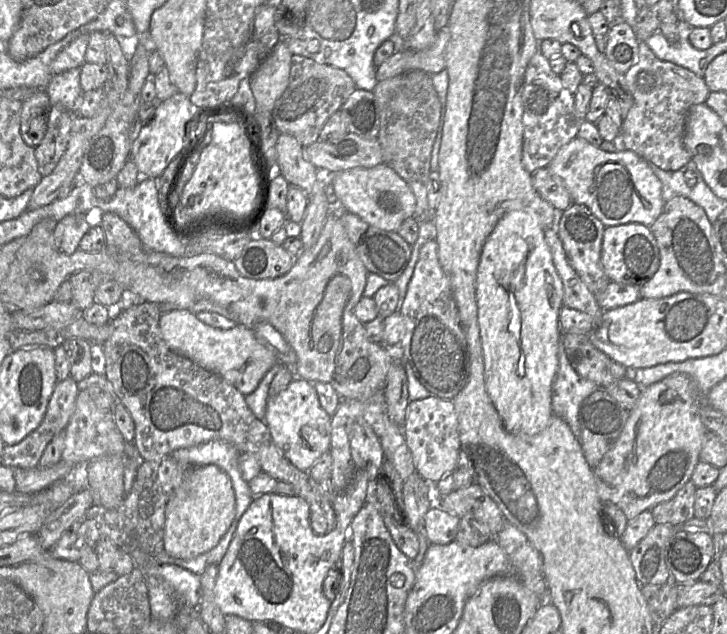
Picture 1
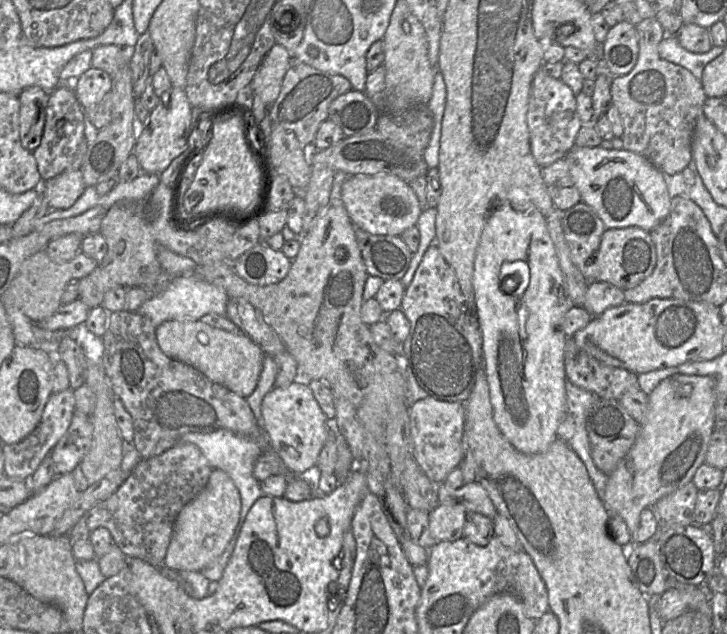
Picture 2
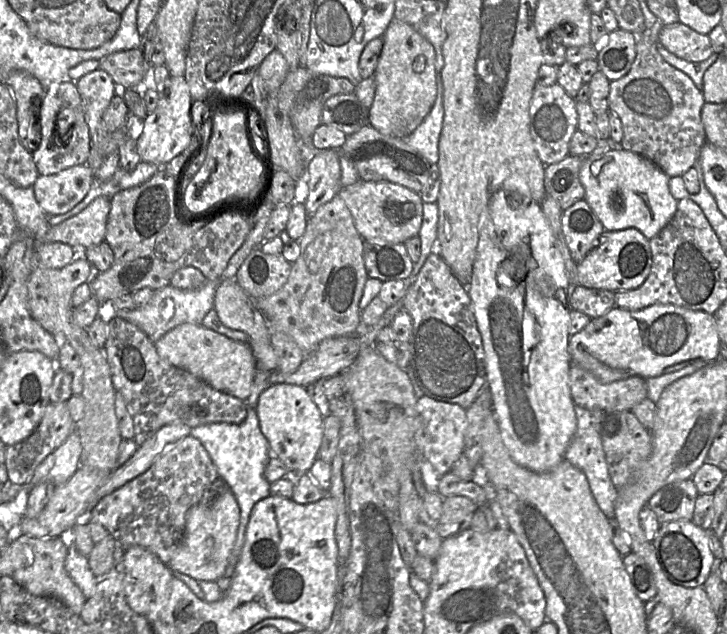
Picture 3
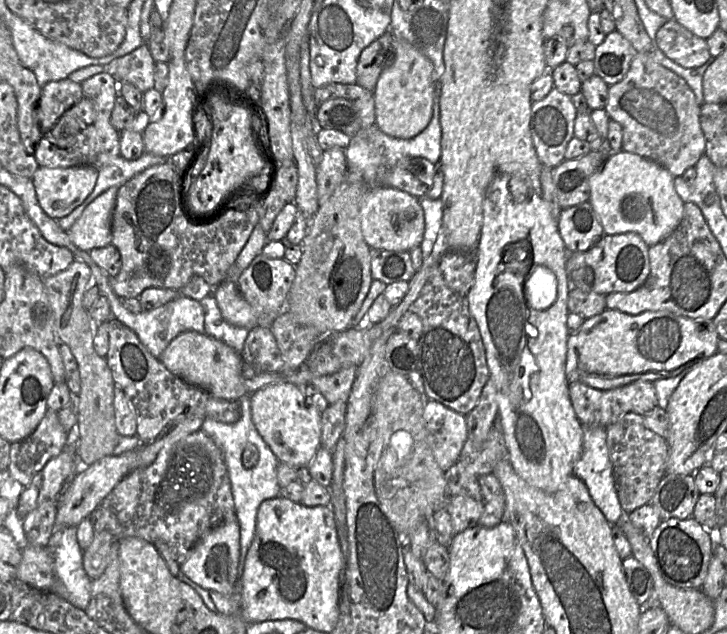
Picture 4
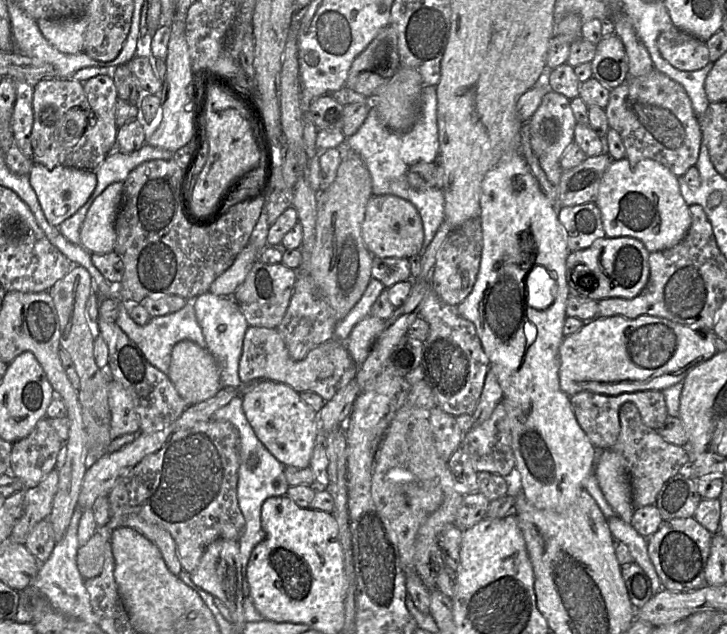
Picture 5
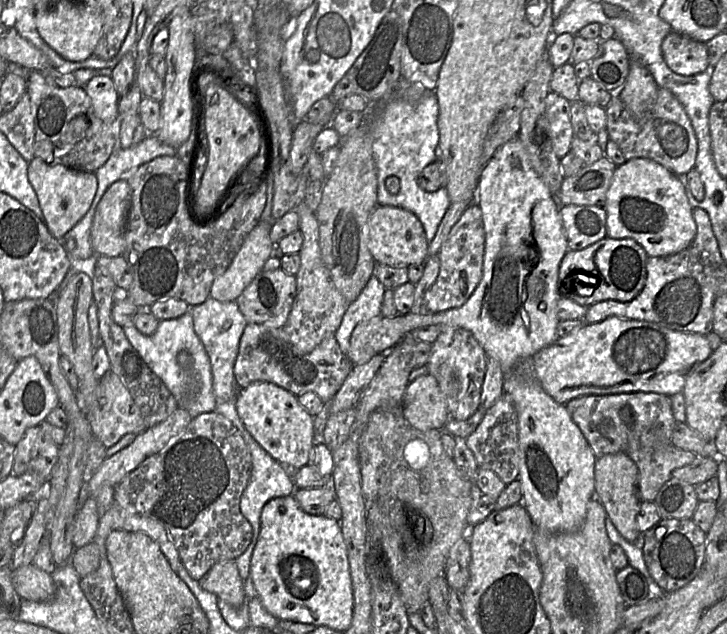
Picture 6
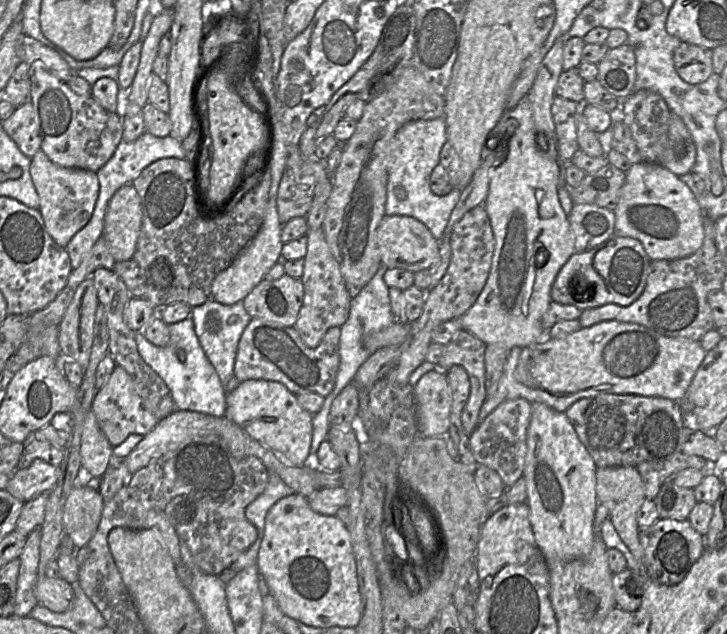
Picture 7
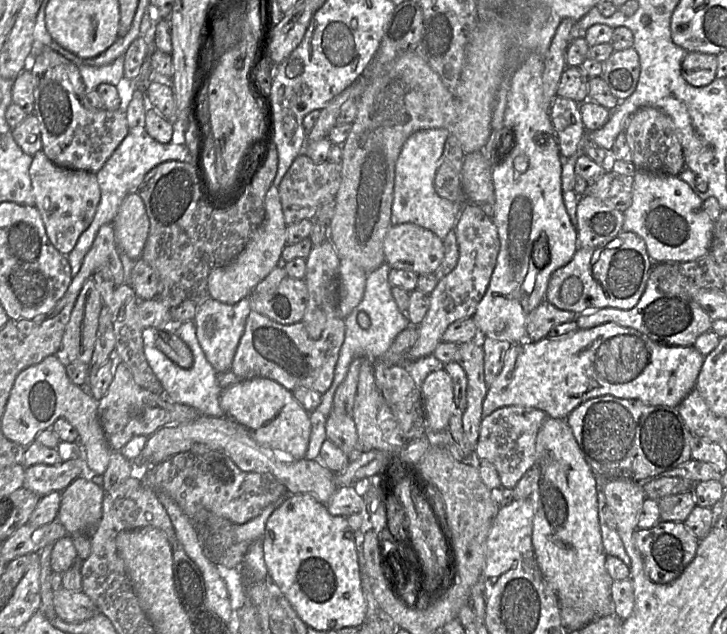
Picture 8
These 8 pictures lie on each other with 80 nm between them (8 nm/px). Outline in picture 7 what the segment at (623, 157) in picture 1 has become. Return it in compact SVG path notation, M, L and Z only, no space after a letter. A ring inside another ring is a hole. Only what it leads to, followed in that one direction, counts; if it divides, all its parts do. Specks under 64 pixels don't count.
M639 162L625 172L626 179L621 189L615 210L615 236L627 236L639 240L650 260L678 259L695 253L703 244L704 213L690 188L664 166Z

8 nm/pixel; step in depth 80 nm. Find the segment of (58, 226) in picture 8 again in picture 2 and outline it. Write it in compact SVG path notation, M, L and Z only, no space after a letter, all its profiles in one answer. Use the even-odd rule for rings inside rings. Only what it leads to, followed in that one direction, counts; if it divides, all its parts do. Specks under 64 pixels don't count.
M80 169L67 170L43 180L38 188L48 203L49 209L67 209L81 196L86 184Z

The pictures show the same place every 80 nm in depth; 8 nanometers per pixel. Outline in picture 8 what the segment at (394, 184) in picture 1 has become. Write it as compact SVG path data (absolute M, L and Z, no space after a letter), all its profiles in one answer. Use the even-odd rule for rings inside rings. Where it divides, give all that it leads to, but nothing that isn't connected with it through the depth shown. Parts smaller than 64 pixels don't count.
M413 223L391 225L384 239L384 255L393 269L433 274L444 258L443 240Z

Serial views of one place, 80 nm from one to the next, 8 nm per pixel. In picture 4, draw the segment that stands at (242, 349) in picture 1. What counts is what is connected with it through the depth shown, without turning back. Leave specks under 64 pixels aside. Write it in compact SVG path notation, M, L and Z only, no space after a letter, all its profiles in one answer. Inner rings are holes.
M185 331L162 352L159 361L187 384L201 388L214 397L238 401L248 394L242 376L242 359L231 347L205 333Z

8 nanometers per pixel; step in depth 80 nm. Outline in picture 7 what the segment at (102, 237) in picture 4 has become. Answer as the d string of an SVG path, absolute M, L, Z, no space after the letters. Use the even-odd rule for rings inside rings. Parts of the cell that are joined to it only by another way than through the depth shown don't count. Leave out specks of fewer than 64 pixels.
M132 184L120 187L110 199L104 217L104 238L115 261L133 258L142 224L141 200Z

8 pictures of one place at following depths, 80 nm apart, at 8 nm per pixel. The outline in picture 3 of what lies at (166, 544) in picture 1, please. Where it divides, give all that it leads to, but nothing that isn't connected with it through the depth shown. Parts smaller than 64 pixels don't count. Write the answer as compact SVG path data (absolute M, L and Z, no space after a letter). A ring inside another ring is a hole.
M223 487L212 500L192 506L186 513L183 537L168 563L169 568L196 581L217 581L225 574L239 523L239 505L227 487Z

